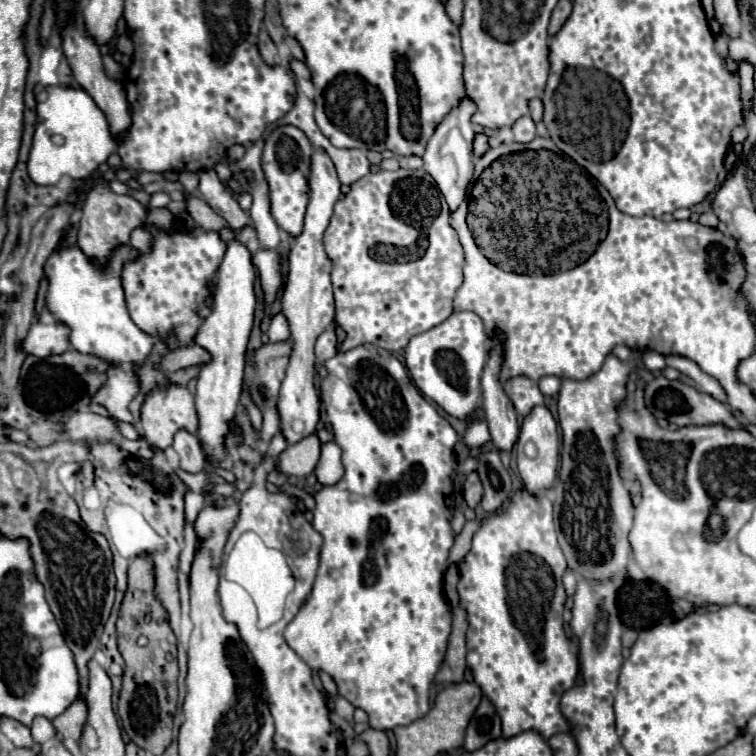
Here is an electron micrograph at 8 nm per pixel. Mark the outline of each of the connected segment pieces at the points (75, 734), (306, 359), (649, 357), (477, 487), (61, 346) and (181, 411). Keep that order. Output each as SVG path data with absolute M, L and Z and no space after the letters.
M80 695L76 697L76 701L62 713L58 715L52 725L56 727L56 731L66 737L66 739L80 739L80 727L84 727L84 715L88 715L88 707L84 707L84 703L80 703Z
M314 149L310 171L310 203L304 217L304 229L294 239L294 247L288 257L288 275L282 291L282 307L290 323L290 339L294 343L290 365L286 369L278 397L280 429L288 443L296 443L306 435L316 433L316 423L320 421L320 399L316 391L314 343L318 335L334 321L334 297L330 283L332 263L328 263L328 255L324 255L324 231L330 223L334 203L340 199L340 181L330 157L322 149Z
M644 351L644 367L648 371L662 371L666 367L666 359L662 353L656 353L656 351Z
M472 471L470 475L466 475L464 491L462 491L462 495L464 495L464 499L466 499L468 507L472 507L472 509L474 509L474 507L482 501L482 493L484 493L484 489L482 489L480 477L476 475L476 471Z
M36 321L32 323L22 347L26 353L36 357L62 355L70 347L70 327L60 321L52 321L48 325Z
M156 385L144 399L142 409L142 433L146 441L150 441L158 449L166 449L172 445L172 437L178 429L188 429L190 433L198 431L198 415L194 407L194 395L184 385Z

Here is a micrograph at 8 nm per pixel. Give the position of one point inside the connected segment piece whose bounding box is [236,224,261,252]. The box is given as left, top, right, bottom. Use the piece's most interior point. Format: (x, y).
(248, 236)

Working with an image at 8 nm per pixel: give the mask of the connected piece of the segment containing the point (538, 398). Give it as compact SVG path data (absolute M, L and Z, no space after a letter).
M512 377L504 383L504 391L514 403L514 409L520 417L530 415L532 407L544 403L544 395L538 389L538 383L528 377Z

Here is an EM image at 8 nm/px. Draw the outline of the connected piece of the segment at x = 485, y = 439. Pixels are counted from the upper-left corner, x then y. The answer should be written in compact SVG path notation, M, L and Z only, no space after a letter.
M472 419L468 423L468 431L464 435L464 443L470 447L482 447L491 440L487 424L480 419Z

